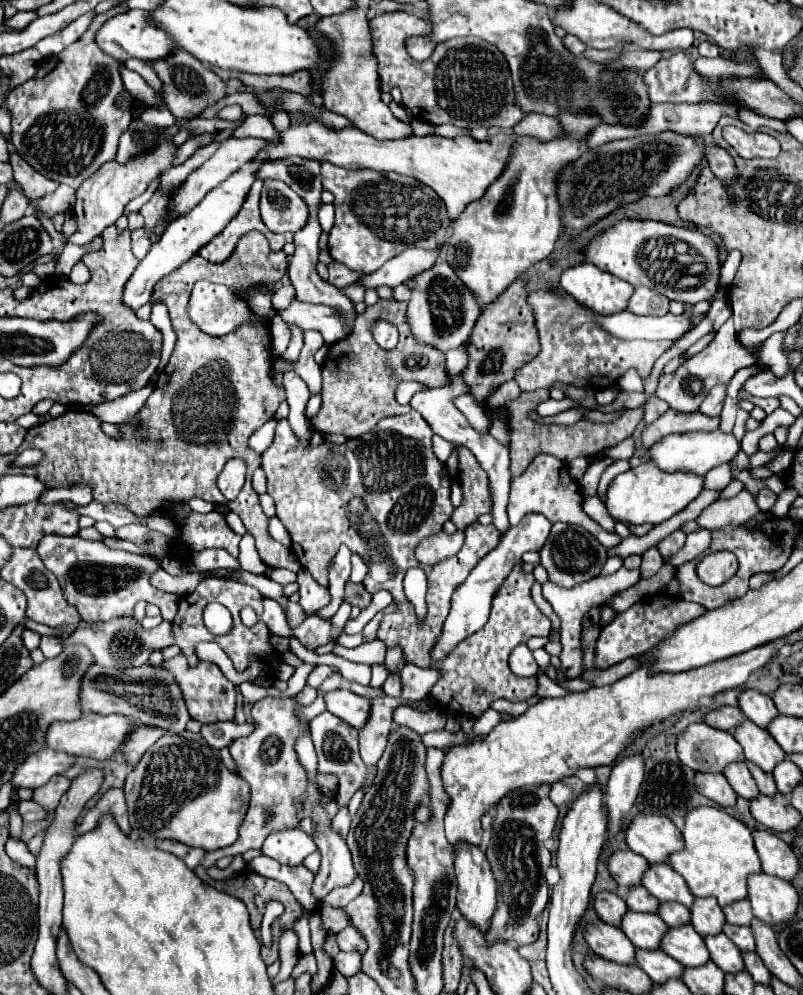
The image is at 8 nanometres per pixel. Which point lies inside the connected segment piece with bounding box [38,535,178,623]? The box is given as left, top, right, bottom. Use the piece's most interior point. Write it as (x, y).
(103, 584)

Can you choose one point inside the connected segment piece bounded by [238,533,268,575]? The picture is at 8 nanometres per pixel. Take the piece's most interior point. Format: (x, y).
(250, 560)

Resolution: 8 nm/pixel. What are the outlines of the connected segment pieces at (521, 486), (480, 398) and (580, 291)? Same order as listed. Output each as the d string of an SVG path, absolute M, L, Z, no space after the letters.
M544 453L536 455L534 461L528 465L526 473L512 479L510 499L508 499L510 525L518 525L522 521L522 517L526 517L528 513L540 513L550 523L574 523L574 525L580 525L586 531L590 531L606 549L620 541L620 537L616 533L604 531L594 519L590 519L582 511L582 493L580 493L578 483L568 475L566 463L552 457L552 455L544 455Z
M514 281L492 305L486 305L468 337L464 349L468 349L468 365L464 369L462 379L468 385L468 395L476 399L480 405L488 405L492 391L504 381L514 377L514 371L520 369L526 361L530 361L538 351L538 335L532 317L532 309L526 303L526 287L524 281Z
M588 261L568 267L560 277L560 287L578 303L588 305L596 313L624 311L634 289L624 279L600 271Z

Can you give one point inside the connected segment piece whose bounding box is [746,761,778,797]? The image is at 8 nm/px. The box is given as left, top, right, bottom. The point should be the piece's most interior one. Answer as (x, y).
(765, 784)

